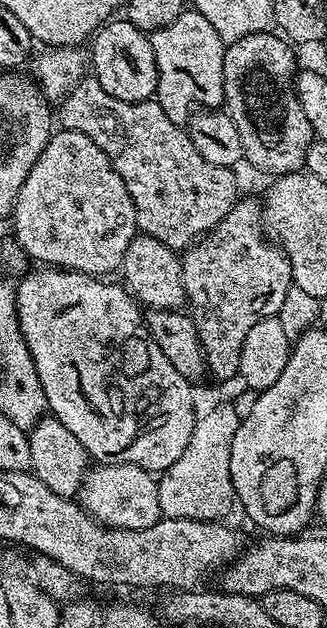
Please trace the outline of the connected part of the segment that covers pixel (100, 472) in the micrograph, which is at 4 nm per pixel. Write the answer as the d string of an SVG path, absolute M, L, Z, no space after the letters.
M96 464L89 469L78 498L84 509L102 525L137 530L150 528L150 524L162 517L159 487L157 475L151 470L143 470L134 464Z

